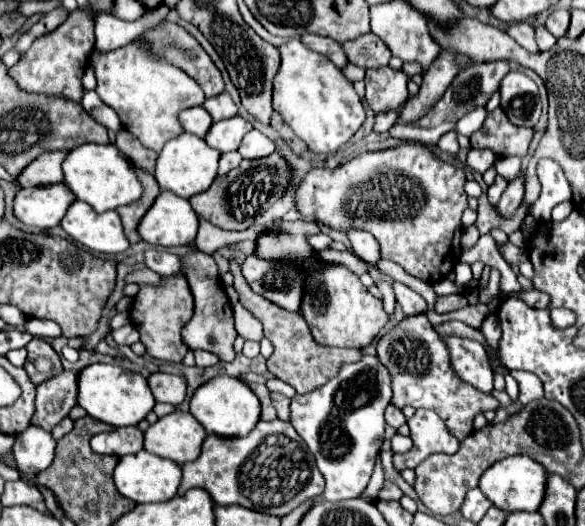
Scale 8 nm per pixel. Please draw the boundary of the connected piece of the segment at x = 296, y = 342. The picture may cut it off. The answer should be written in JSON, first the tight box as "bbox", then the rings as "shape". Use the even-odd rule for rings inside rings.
{"bbox":[229,260,361,394],"shape":[[[229,260],[229,272],[233,274],[235,278],[235,290],[239,294],[239,302],[249,310],[253,312],[261,322],[263,322],[263,330],[265,330],[265,338],[271,340],[271,344],[275,346],[271,358],[267,360],[267,368],[269,372],[291,384],[297,394],[307,394],[307,392],[313,392],[315,388],[327,384],[331,378],[337,376],[339,368],[343,364],[349,364],[349,362],[357,362],[361,358],[361,352],[359,350],[353,350],[353,348],[329,348],[329,346],[321,346],[313,340],[311,332],[309,332],[309,326],[307,322],[303,320],[301,314],[295,314],[295,312],[287,312],[283,308],[279,308],[277,304],[273,302],[267,302],[263,296],[255,294],[247,280],[243,278],[241,274],[241,266],[235,262],[235,260]]]}

